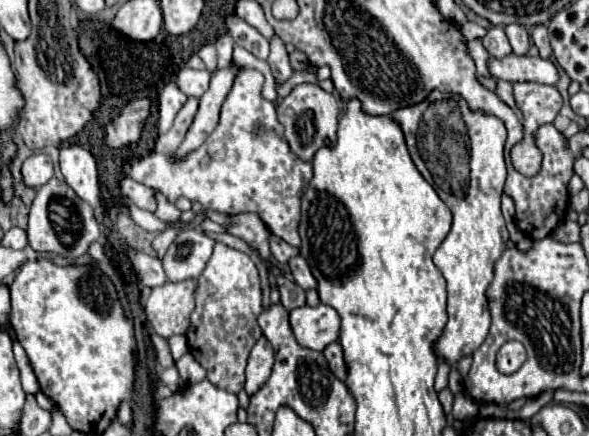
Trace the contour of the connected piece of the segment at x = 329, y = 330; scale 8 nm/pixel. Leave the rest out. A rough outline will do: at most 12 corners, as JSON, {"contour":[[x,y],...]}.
{"contour":[[330,305],[290,311],[296,341],[314,351],[338,339]]}

